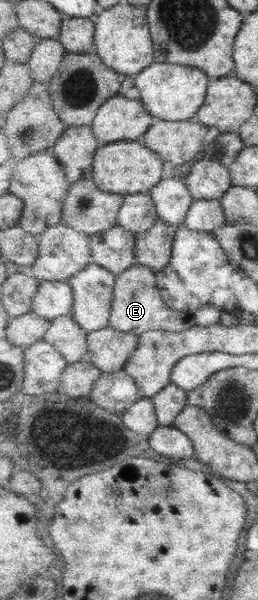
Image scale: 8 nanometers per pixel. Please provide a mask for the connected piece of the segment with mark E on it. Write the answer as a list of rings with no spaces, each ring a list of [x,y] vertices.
[[[136,264],[117,275],[110,317],[111,328],[140,336],[151,330],[185,331],[197,324],[193,313],[171,309],[165,303],[156,282],[156,272],[150,267]]]

